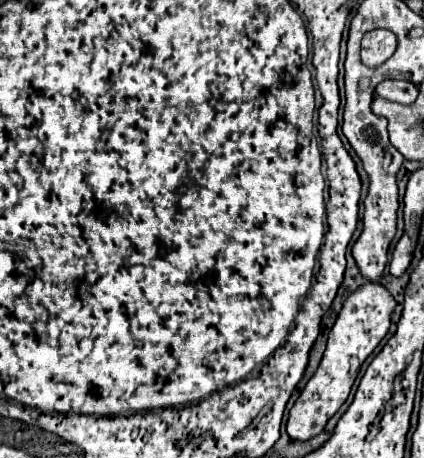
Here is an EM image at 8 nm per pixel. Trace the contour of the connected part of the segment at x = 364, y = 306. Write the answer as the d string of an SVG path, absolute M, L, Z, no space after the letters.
M366 283L358 291L354 291L342 305L336 323L328 335L328 347L324 357L312 375L312 379L302 389L298 401L290 409L290 417L286 423L286 431L296 441L306 441L318 435L328 419L342 407L348 399L348 393L354 385L354 379L360 371L360 365L366 357L378 347L390 327L390 313L394 311L396 301L392 295L378 283Z

